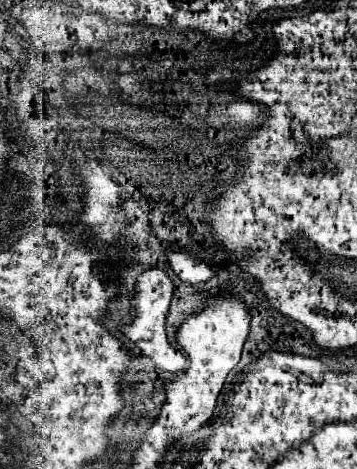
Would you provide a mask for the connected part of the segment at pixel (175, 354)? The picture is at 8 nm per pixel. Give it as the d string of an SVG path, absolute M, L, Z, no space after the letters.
M151 268L147 272L143 272L139 278L137 278L137 294L133 296L135 300L135 308L137 308L137 314L133 318L133 322L123 328L123 334L133 340L151 360L157 368L165 370L165 372L183 372L185 370L185 356L181 350L173 348L169 342L167 342L167 336L165 336L165 314L167 314L167 308L169 308L169 302L171 302L171 294L173 294L173 282L171 278L157 270L157 268Z

